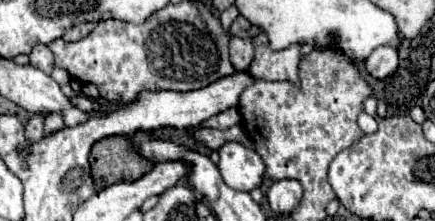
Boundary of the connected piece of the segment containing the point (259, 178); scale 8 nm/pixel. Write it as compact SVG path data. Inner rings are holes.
M224 143L224 147L218 151L220 161L218 169L232 189L250 193L252 189L260 187L264 183L264 161L254 149L248 149L240 143Z

